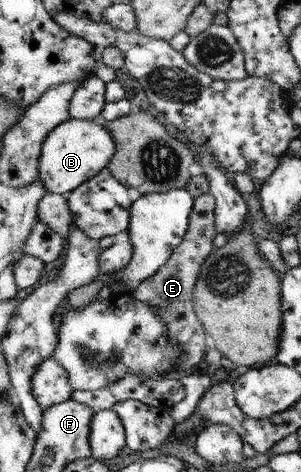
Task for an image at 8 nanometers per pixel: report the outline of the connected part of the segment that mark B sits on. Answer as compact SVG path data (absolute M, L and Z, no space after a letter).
M69 120L61 124L45 142L40 178L47 185L48 192L70 195L96 175L100 175L111 163L113 156L116 156L116 149L115 138L96 121Z

